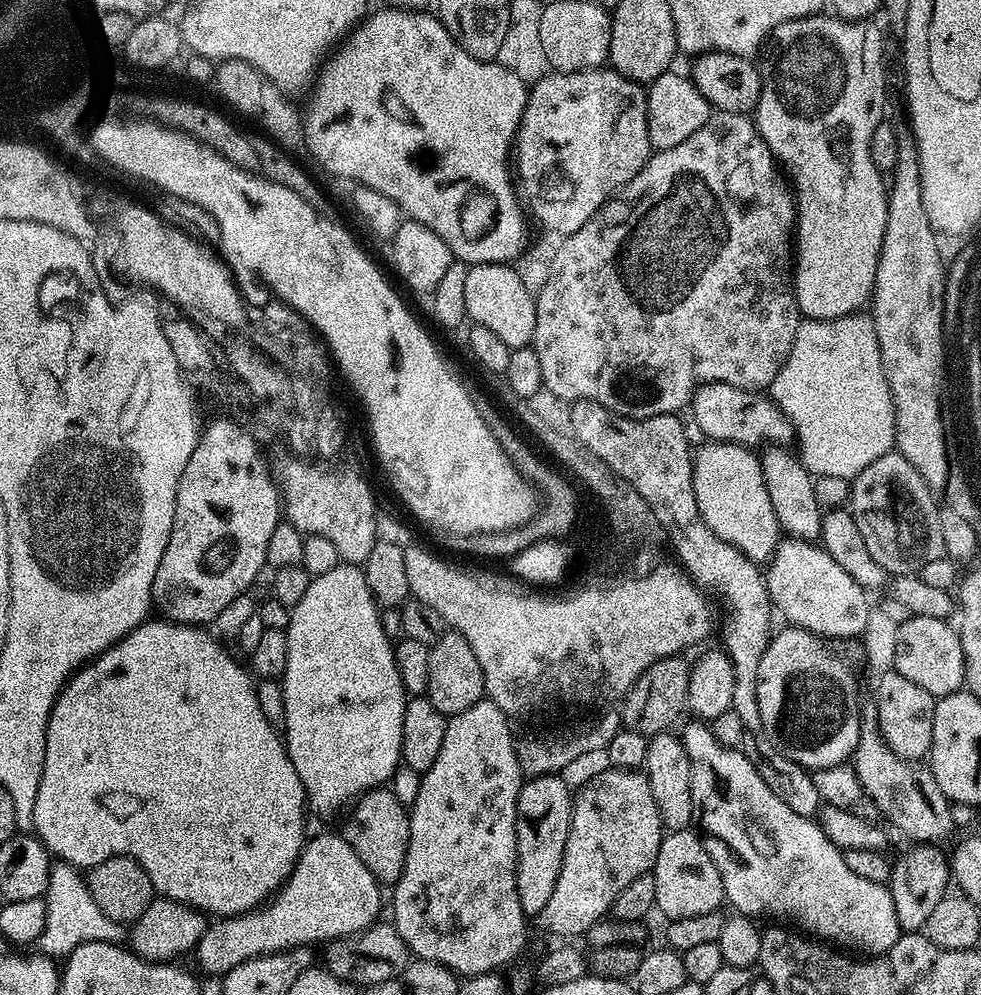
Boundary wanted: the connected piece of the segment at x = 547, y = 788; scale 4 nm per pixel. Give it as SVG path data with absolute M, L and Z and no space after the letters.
M559 775L533 776L525 779L520 786L518 794L518 806L516 807L516 881L518 882L518 902L522 902L522 910L525 917L539 917L542 906L550 902L550 894L554 894L554 885L558 882L558 870L562 870L562 854L566 850L566 838L570 834L570 818L572 817L572 801L574 799L573 789L568 789L568 784Z

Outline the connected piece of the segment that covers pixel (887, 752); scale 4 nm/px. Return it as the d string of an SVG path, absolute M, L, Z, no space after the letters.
M868 710L863 713L860 722L860 741L856 747L856 755L852 757L850 764L855 769L858 781L865 790L871 807L876 807L898 831L904 836L913 836L916 842L944 842L952 832L952 811L953 805L942 794L938 782L934 782L934 774L931 767L915 760L903 760L890 750L890 746L882 738L880 728L876 724L875 711Z

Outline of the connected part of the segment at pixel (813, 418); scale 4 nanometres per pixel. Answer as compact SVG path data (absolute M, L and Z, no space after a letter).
M853 314L842 318L834 318L833 320L801 319L798 334L794 338L794 346L790 346L790 354L786 358L782 370L778 370L778 374L774 378L770 395L773 402L782 410L782 414L786 414L786 418L792 423L795 443L797 445L800 443L800 448L798 447L799 458L813 477L831 474L834 478L846 478L851 482L856 479L858 474L862 474L862 470L866 470L866 466L870 466L870 462L876 462L878 458L882 458L882 454L893 451L896 443L894 402L890 394L890 386L886 382L886 374L882 370L882 354L878 350L878 338L872 325L871 315Z

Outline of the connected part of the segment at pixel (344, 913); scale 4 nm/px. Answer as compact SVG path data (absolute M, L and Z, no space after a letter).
M324 832L321 836L305 839L304 849L296 859L296 869L288 875L287 882L282 885L274 898L240 916L226 916L209 923L194 949L194 957L200 963L200 968L212 978L221 978L239 966L247 959L255 956L270 955L272 952L282 952L290 948L304 945L323 946L330 940L342 940L346 936L353 936L363 928L377 923L380 912L380 891L382 885L379 880L366 870L362 858L354 854L354 846L344 840L343 835Z

